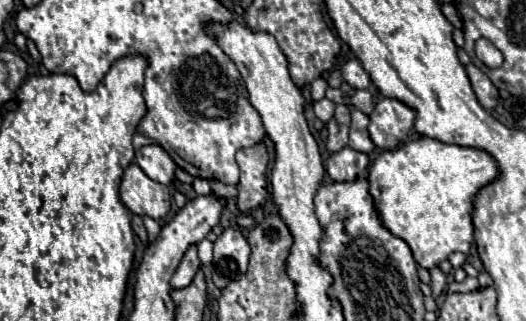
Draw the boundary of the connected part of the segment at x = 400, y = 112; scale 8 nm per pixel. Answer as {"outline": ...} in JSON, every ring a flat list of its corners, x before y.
{"outline":[[383,97,369,115,369,135,379,149,399,147,413,129,415,111,397,99]]}

